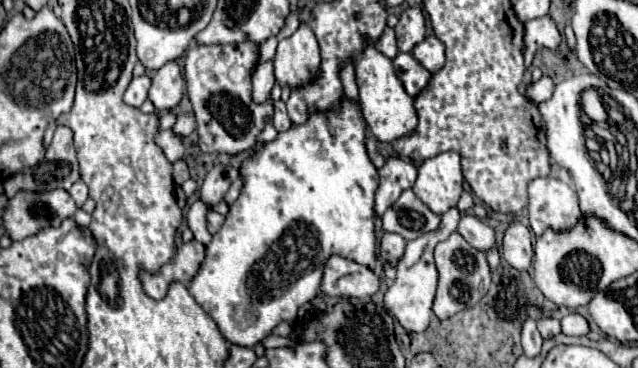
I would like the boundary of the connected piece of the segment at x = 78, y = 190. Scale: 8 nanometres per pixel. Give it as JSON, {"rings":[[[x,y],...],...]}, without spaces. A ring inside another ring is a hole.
{"rings":[[[78,180],[78,182],[70,188],[70,196],[74,198],[76,206],[78,206],[78,208],[82,208],[82,204],[84,204],[84,202],[86,202],[86,198],[88,198],[88,186],[86,186],[82,180]]]}

